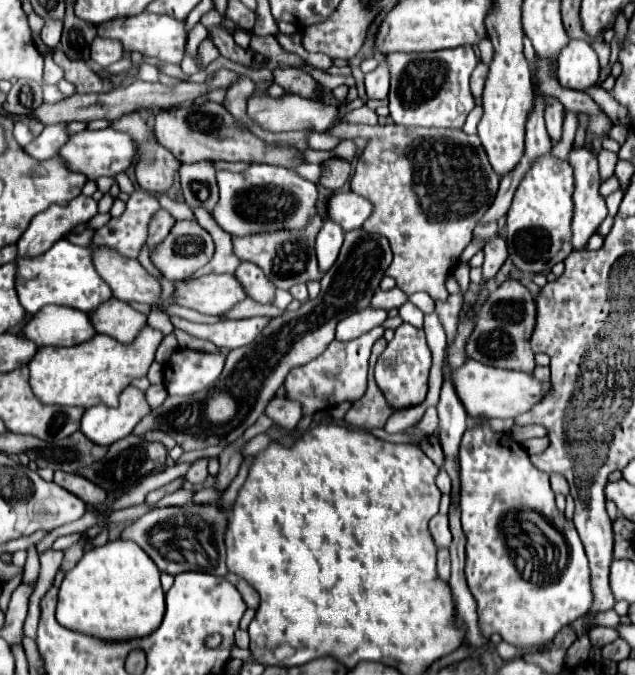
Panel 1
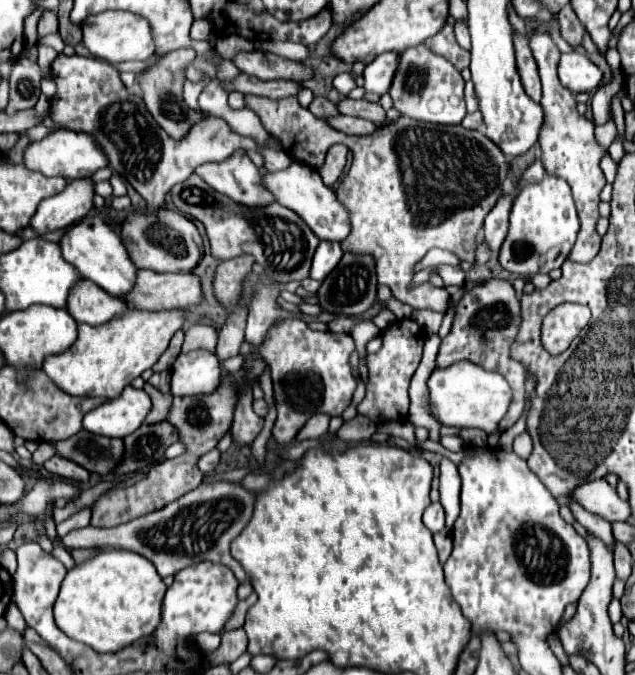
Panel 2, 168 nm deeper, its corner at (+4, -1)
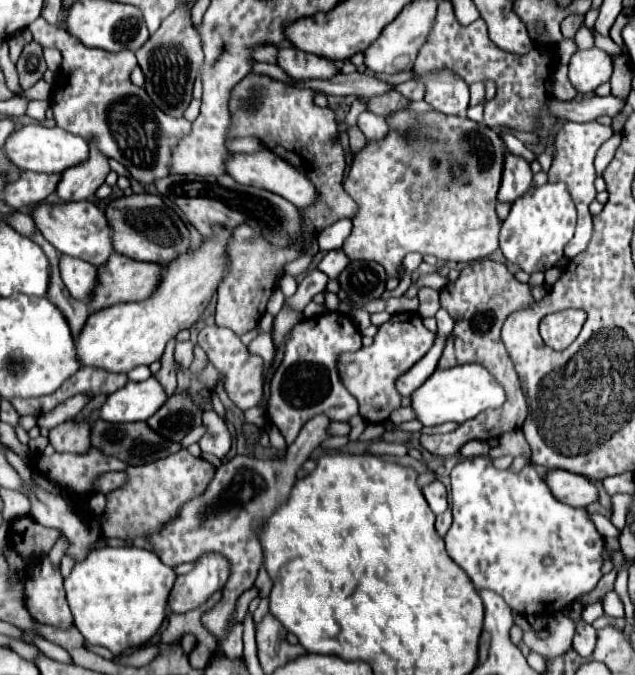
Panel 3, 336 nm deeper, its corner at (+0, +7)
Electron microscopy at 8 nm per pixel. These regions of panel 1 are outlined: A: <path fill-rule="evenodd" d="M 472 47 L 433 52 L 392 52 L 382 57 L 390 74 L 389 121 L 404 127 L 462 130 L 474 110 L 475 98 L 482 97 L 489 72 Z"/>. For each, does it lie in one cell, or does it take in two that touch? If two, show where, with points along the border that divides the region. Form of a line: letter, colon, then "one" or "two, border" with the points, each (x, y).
A: two, border (479, 62), (469, 77), (470, 93), (474, 98)

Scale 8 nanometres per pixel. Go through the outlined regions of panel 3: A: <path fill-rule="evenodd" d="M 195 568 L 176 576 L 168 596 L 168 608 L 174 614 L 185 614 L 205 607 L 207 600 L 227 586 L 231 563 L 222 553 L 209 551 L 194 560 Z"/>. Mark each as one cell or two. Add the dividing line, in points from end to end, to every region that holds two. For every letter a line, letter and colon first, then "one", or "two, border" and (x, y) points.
A: one

